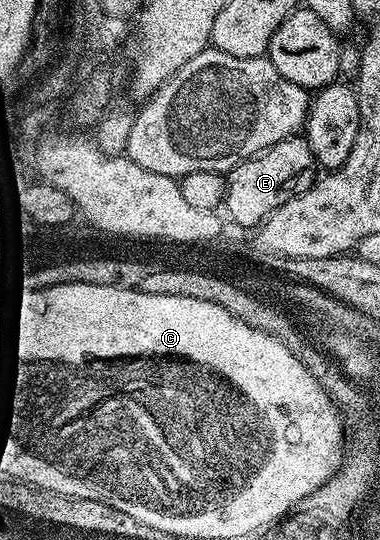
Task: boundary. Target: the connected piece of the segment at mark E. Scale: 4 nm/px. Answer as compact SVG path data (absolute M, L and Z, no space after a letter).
M297 134L270 146L258 156L242 161L237 168L227 173L226 177L227 215L231 217L232 223L241 229L255 229L264 223L270 213L278 210L278 206L310 190L310 186L318 179L318 163L305 137Z

